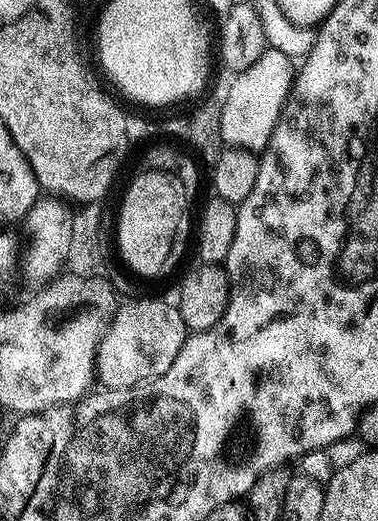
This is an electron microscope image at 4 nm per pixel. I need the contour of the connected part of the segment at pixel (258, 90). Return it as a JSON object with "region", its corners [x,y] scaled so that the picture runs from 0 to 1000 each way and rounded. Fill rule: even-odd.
{"region":[[[704,90],[690,111],[669,119],[669,127],[619,140],[606,165],[606,184],[595,192],[585,219],[585,257],[593,278],[685,296],[714,276],[717,259],[775,169],[775,138],[759,132],[770,119],[772,113],[743,96]]]}

